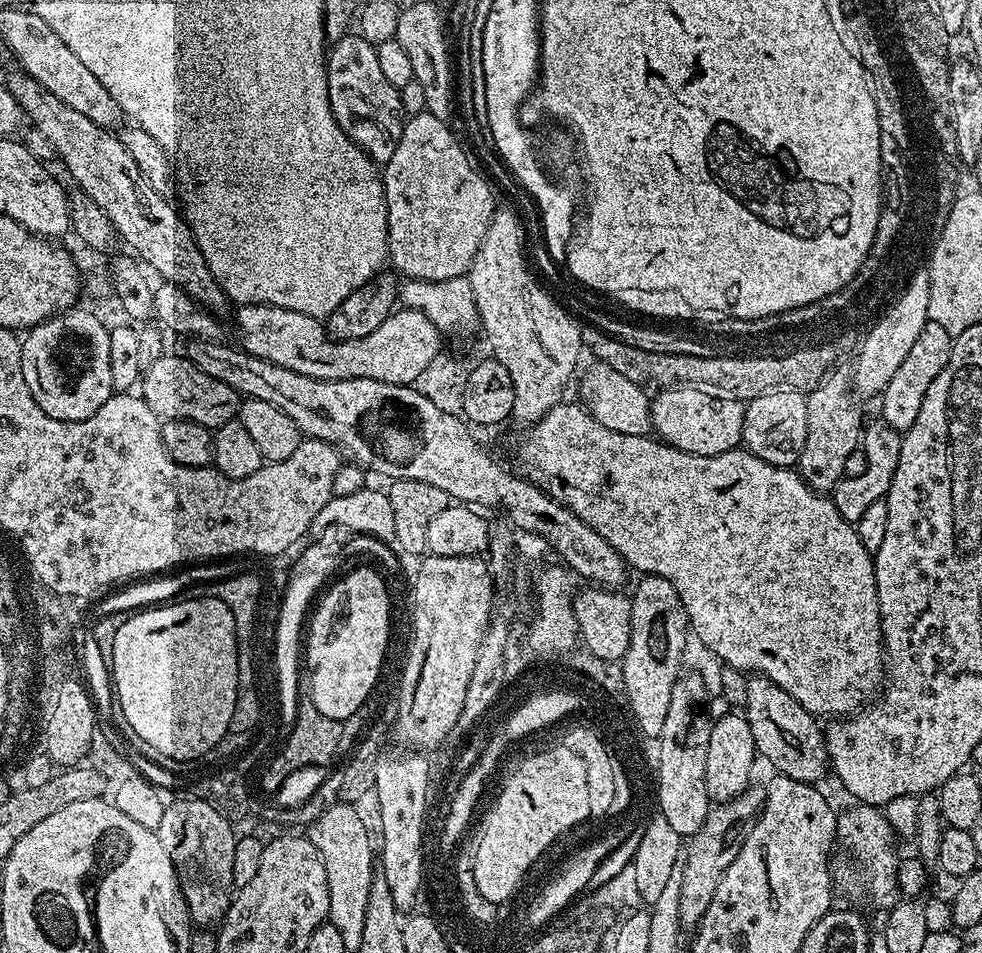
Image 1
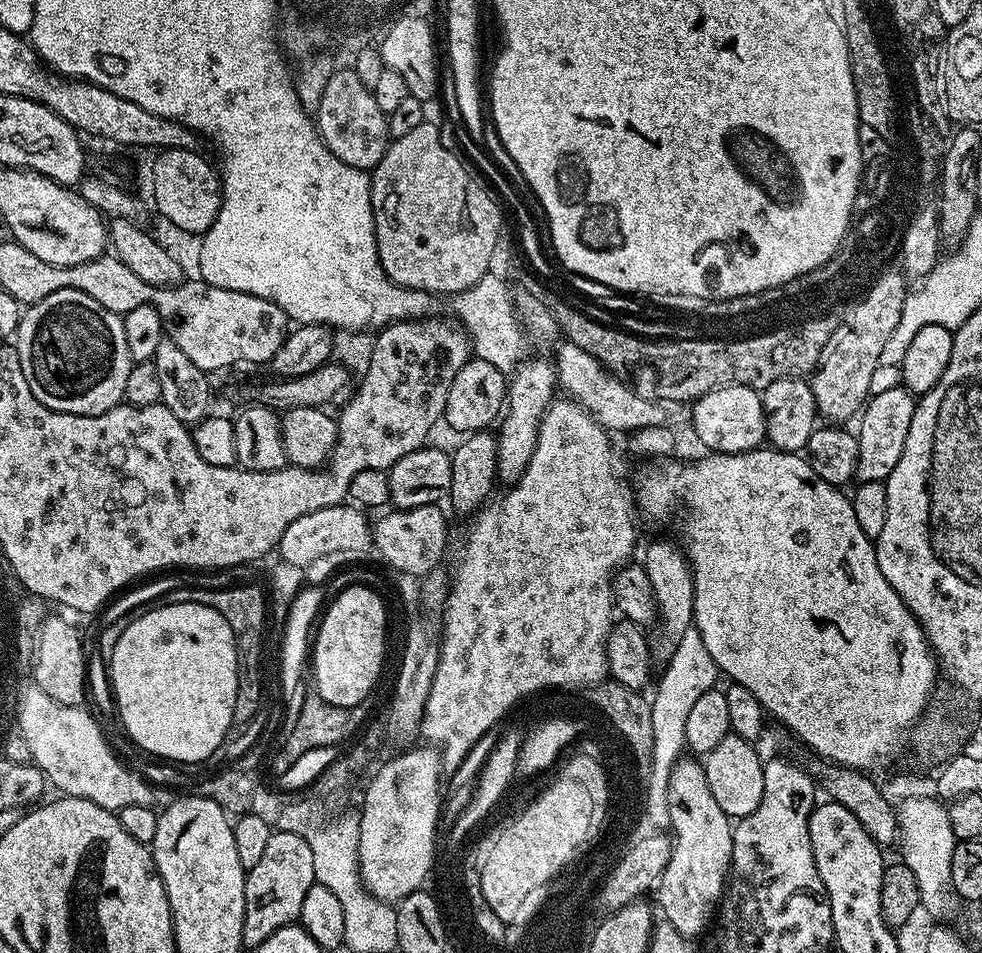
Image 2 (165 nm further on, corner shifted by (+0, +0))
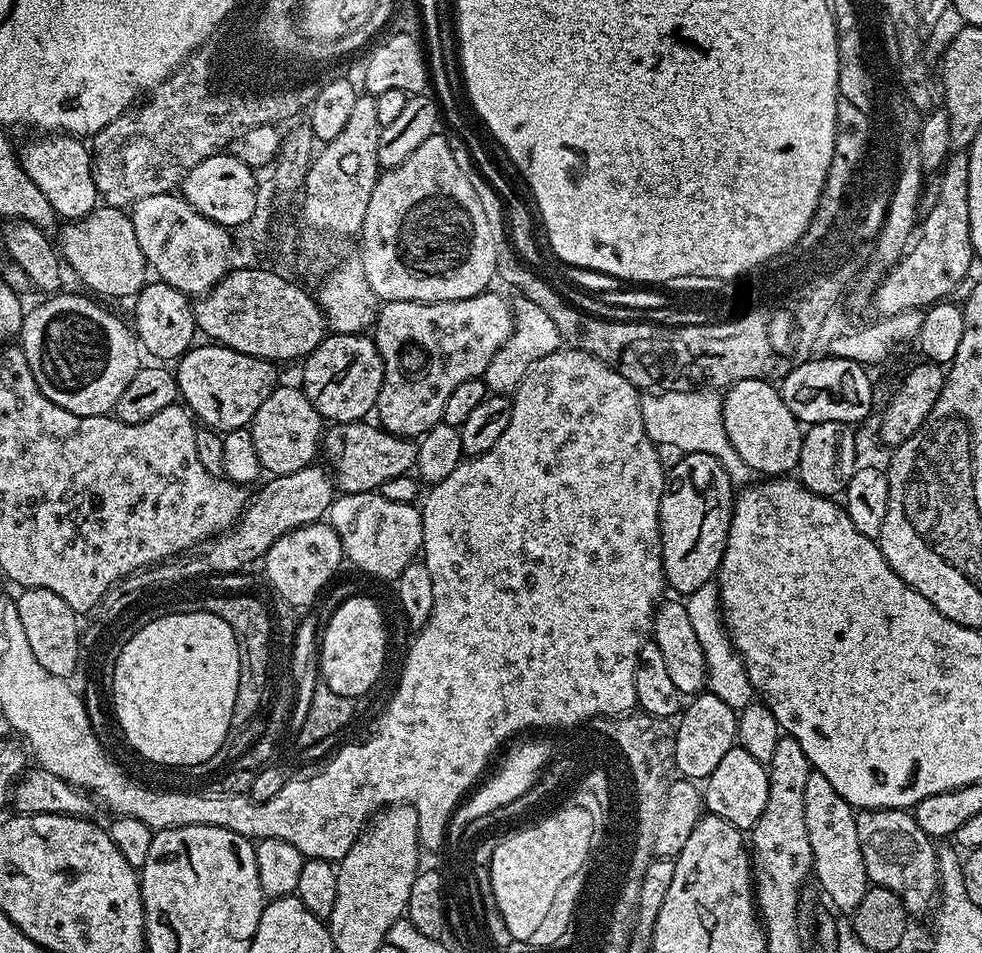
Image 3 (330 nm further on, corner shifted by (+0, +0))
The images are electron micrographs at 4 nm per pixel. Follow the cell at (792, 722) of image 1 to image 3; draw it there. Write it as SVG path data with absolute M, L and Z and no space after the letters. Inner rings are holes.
M866 808L856 812L856 825L869 881L875 887L894 890L913 917L931 909L940 890L938 848L932 845L933 837L918 826L915 815L903 808Z

